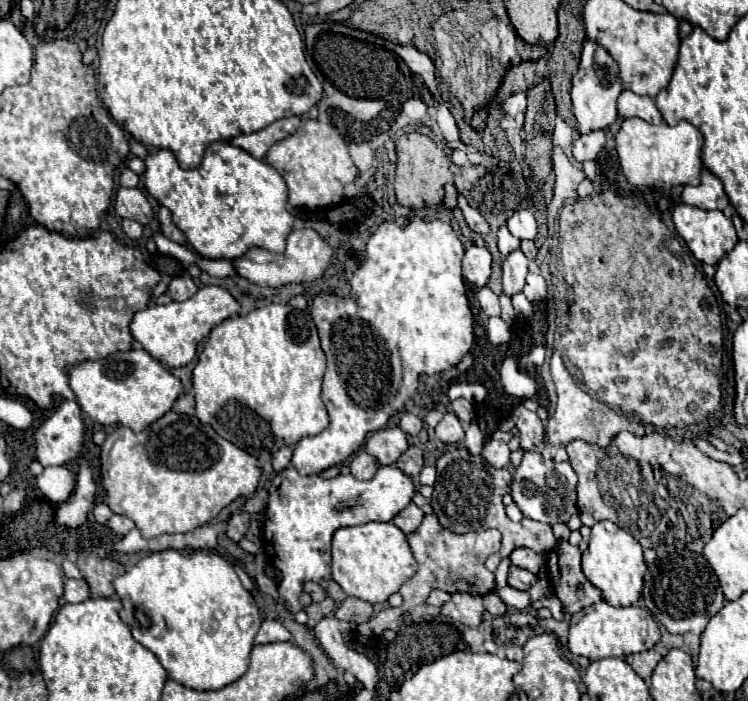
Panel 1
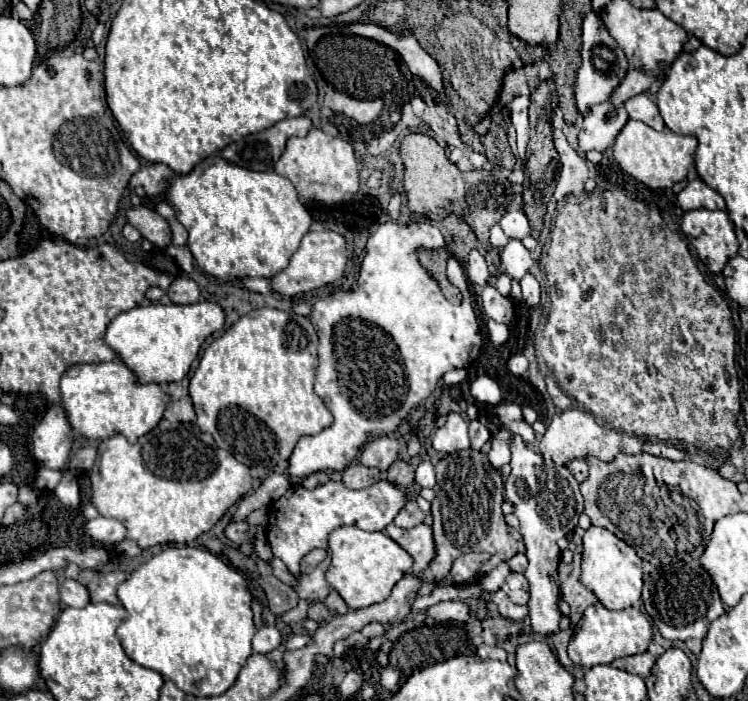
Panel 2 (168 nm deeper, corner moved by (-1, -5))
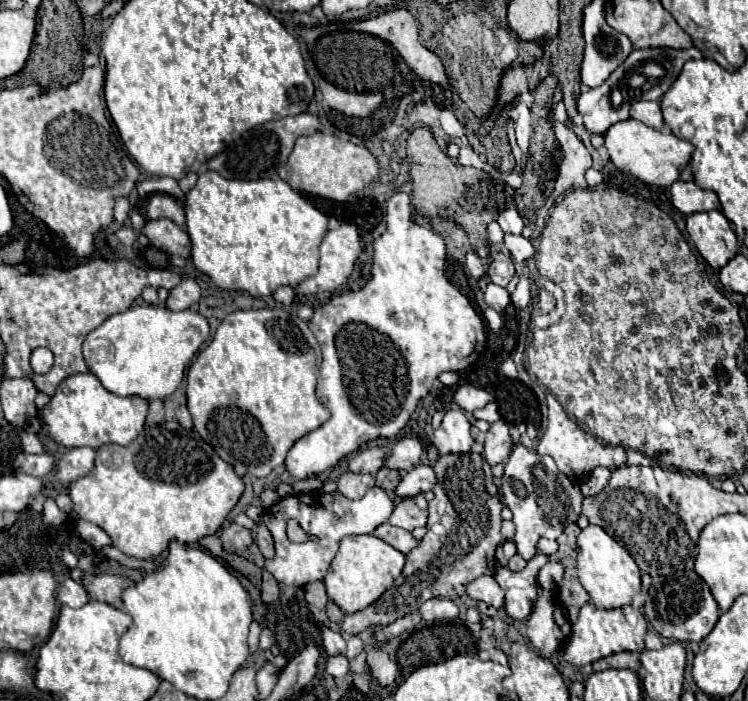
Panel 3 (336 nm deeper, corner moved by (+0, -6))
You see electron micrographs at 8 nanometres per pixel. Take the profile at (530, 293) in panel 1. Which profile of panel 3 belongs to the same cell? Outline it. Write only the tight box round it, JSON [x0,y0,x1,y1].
[510,276,532,310]

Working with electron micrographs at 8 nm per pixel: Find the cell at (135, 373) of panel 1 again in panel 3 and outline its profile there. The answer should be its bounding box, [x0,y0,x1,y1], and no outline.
[42,372,148,448]

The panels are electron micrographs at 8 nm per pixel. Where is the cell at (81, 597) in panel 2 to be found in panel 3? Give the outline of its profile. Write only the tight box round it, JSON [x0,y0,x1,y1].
[58,578,90,608]

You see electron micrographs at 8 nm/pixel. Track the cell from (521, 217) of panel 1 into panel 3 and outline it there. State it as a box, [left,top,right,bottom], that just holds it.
[498,206,524,236]

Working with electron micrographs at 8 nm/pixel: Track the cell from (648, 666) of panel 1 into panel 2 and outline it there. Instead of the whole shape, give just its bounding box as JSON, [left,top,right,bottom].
[611,653,655,677]

